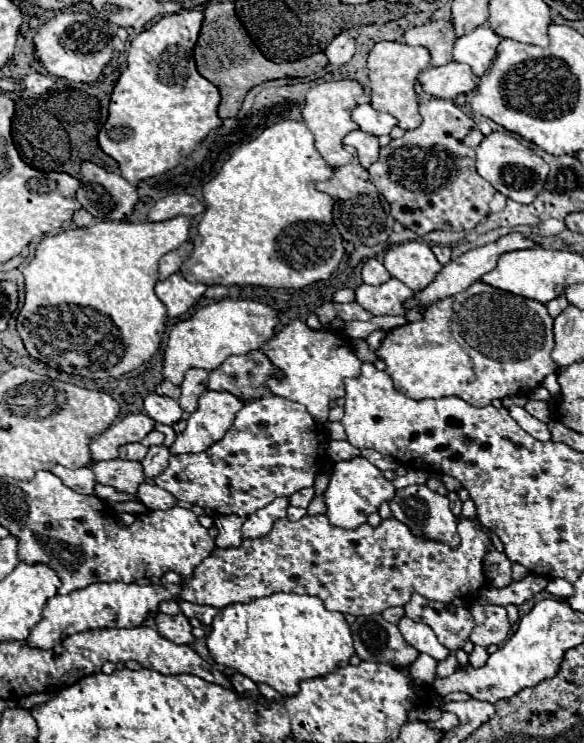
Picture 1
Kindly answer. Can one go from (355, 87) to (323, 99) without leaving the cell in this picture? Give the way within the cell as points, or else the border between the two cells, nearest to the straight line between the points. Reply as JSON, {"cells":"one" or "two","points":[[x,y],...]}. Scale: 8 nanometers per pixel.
{"cells":"one","points":[[320,97]]}

